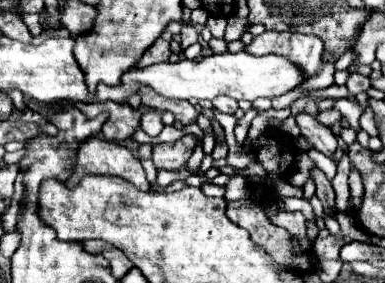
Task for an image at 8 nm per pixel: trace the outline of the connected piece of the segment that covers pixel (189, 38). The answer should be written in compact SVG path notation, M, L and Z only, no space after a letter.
M183 24L183 30L181 30L181 48L189 48L191 44L195 44L199 40L199 32L193 24Z

